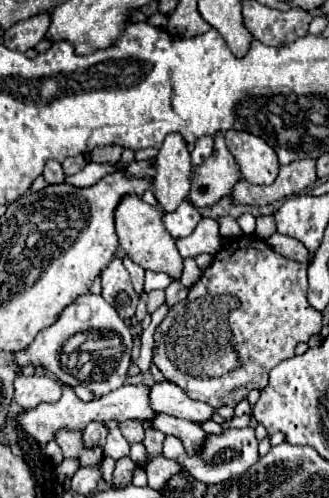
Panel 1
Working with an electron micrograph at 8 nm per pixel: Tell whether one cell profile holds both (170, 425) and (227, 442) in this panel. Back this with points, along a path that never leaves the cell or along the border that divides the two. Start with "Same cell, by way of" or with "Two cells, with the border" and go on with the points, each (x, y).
Two cells, with the border (196, 453), (200, 453), (200, 449), (202, 449), (204, 441), (207, 439), (208, 435)

